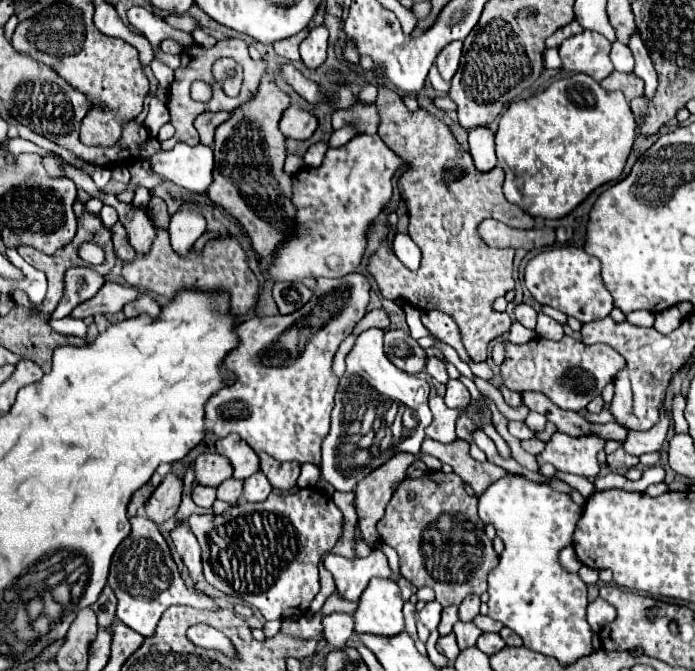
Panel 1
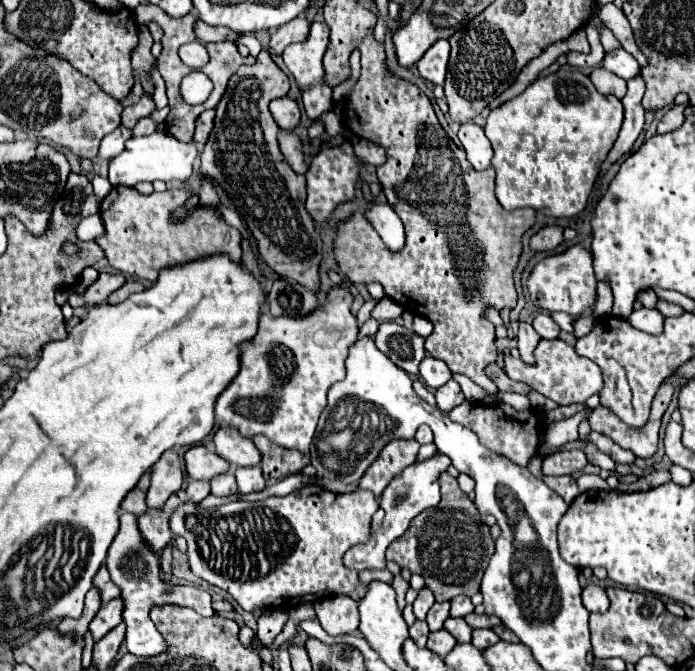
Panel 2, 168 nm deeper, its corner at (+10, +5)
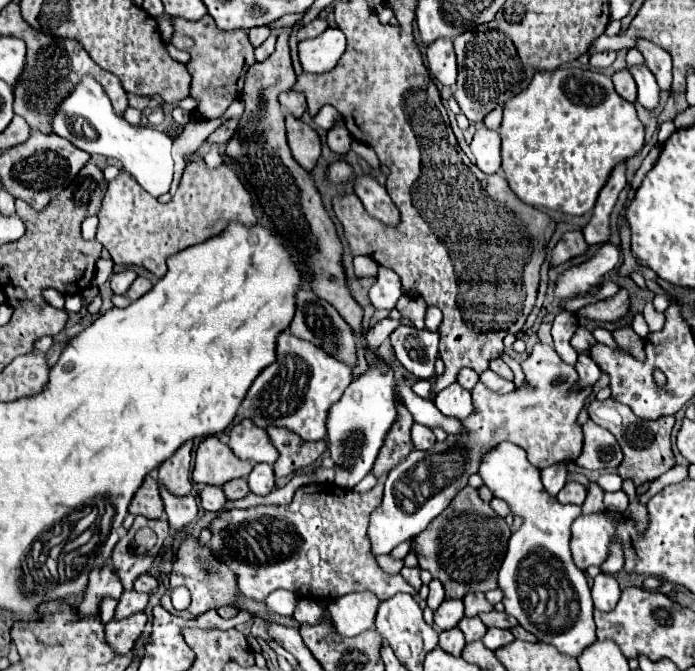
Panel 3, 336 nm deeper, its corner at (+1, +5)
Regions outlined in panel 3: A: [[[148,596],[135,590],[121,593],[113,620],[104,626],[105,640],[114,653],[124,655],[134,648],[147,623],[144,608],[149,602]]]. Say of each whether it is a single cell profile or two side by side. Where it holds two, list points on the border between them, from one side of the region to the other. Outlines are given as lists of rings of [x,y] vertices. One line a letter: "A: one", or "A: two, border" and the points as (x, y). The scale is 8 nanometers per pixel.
A: two, border (143, 612), (137, 611), (128, 617), (113, 619)

